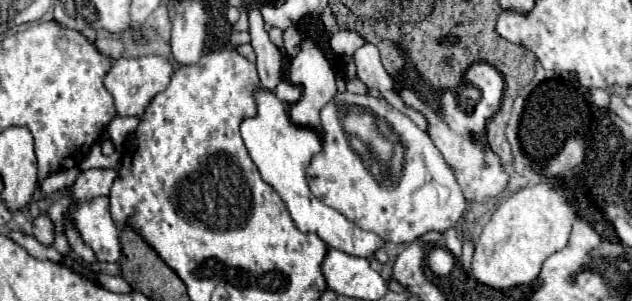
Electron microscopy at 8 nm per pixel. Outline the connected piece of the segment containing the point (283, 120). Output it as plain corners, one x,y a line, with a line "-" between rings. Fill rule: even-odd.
258,86
254,90
256,98
256,116
244,118
240,124
240,132
244,138
244,144
252,156
252,162
260,170
260,176
264,182
268,182
280,198
286,202
286,208
294,220
294,224
302,232
314,232
324,240
328,246
338,248
346,254
360,256
360,258
372,258
374,250
378,250
384,242
372,234
360,230
356,224
346,220
340,212
332,210
324,202
320,202
306,184
306,166
310,164
312,156
320,152
320,136
316,130
292,124
286,116
286,104
276,98
274,92

